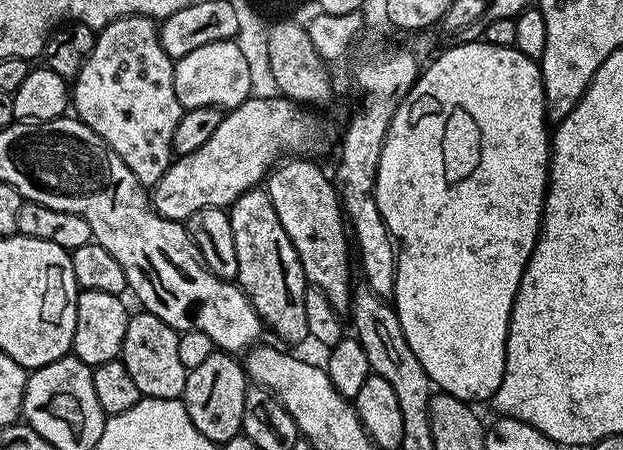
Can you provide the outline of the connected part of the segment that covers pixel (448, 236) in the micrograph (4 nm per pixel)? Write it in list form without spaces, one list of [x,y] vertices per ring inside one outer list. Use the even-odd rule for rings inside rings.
[[[485,41],[455,42],[453,46],[448,48],[427,71],[425,68],[419,74],[412,89],[396,109],[392,117],[392,125],[388,129],[388,137],[384,141],[384,149],[380,153],[380,169],[376,173],[374,192],[380,217],[384,217],[391,235],[400,244],[397,248],[398,272],[392,306],[398,313],[400,329],[404,329],[404,337],[408,337],[408,345],[412,345],[412,353],[420,357],[420,365],[424,365],[424,373],[428,373],[431,384],[439,392],[467,401],[475,401],[474,399],[490,401],[493,400],[496,389],[500,389],[500,381],[504,377],[506,338],[512,305],[516,301],[516,293],[524,277],[524,269],[534,252],[538,232],[542,229],[542,207],[546,203],[546,184],[550,182],[552,131],[546,117],[546,98],[539,60],[529,59],[515,46],[492,45]]]

